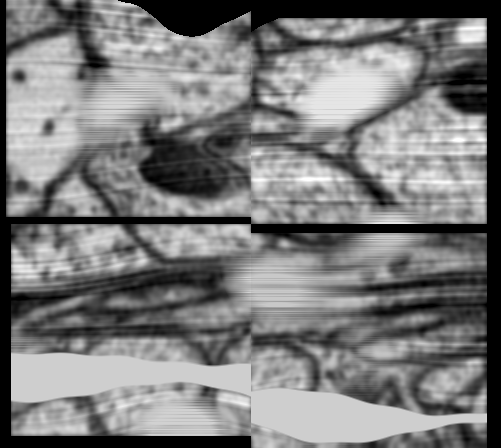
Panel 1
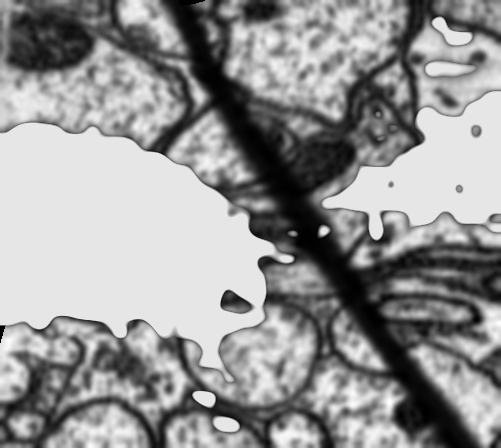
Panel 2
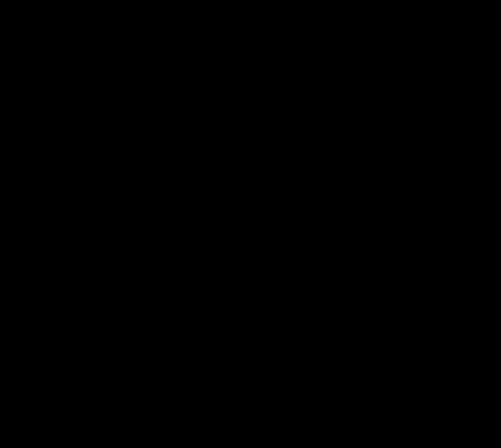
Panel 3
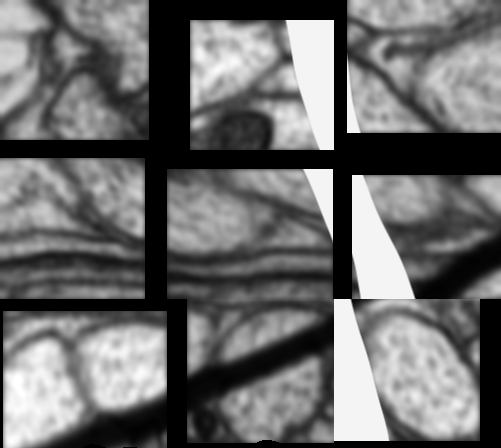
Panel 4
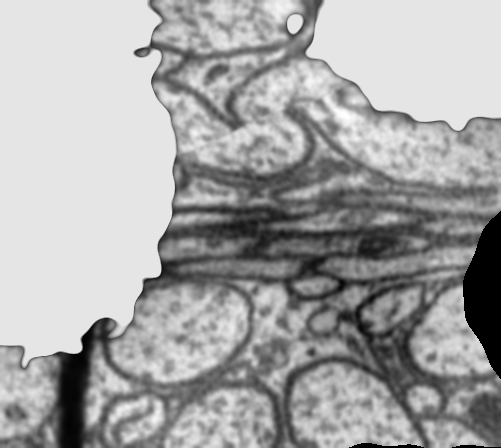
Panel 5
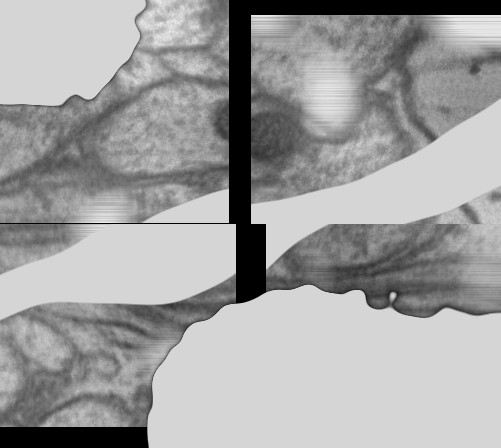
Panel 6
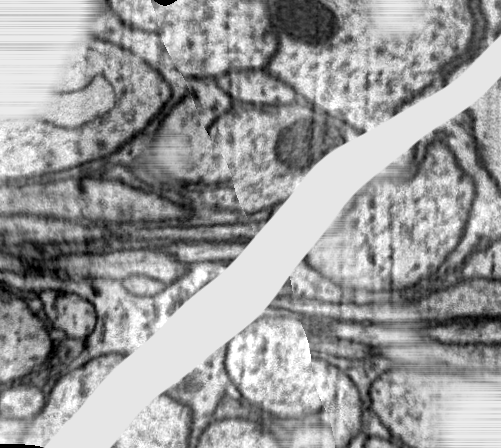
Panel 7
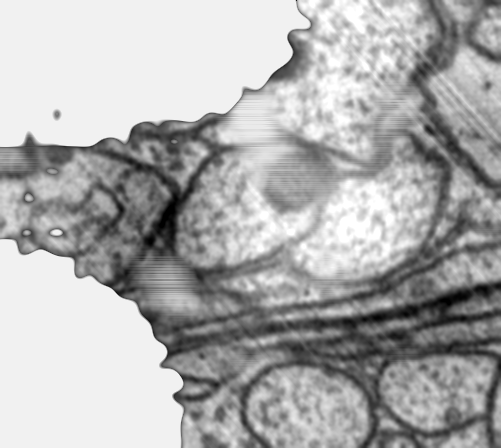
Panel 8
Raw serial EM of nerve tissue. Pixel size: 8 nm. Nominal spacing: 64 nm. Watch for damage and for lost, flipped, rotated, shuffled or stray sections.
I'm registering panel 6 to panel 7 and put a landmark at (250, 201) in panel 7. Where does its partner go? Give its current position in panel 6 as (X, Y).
(190, 164)

